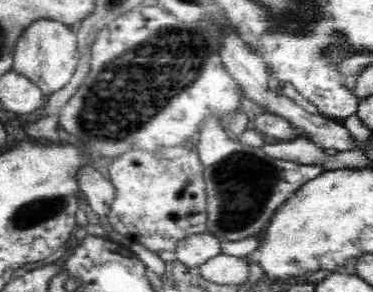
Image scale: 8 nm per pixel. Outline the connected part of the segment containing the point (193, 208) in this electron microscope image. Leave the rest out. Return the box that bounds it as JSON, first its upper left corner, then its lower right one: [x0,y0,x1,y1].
[109,144,207,254]

